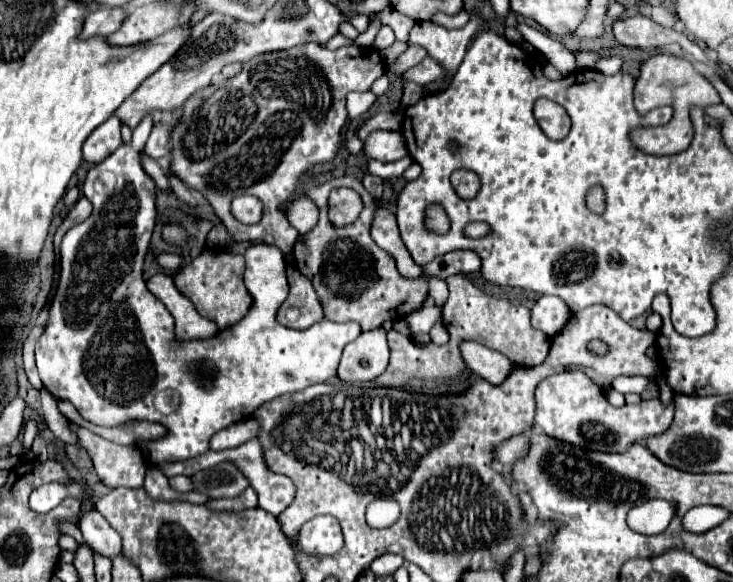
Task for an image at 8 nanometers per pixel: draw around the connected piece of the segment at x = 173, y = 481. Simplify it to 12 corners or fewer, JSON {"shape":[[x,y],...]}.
{"shape":[[171,477],[169,485],[187,493],[193,491],[191,477]]}

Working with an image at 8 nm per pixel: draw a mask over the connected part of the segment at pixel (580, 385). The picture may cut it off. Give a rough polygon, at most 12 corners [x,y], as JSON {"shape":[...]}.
{"shape":[[585,373],[537,385],[535,425],[625,453],[673,421],[659,399],[613,407]]}

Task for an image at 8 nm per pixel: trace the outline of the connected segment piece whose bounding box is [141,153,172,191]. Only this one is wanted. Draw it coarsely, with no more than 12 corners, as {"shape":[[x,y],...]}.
{"shape":[[142,153],[146,173],[162,191],[172,191],[165,170]]}

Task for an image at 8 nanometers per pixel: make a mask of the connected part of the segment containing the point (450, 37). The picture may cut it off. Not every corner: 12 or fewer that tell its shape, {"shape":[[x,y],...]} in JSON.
{"shape":[[473,11],[461,29],[443,29],[431,21],[415,23],[411,45],[453,75],[469,41],[487,21]]}

